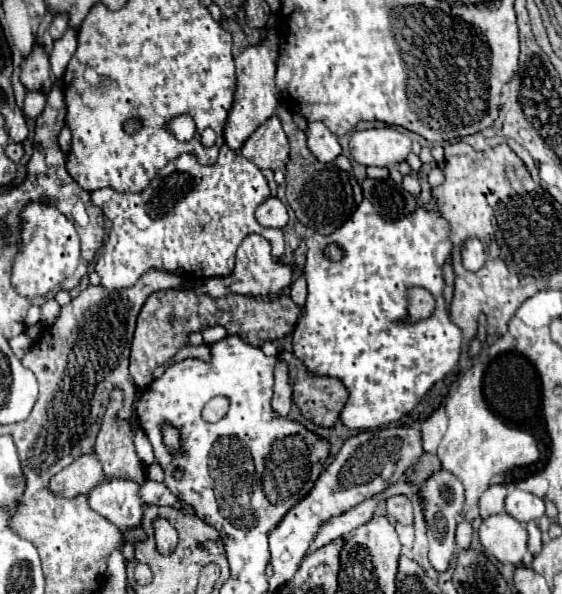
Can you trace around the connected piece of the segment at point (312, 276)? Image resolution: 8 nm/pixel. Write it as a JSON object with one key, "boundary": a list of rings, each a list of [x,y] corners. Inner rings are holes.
{"boundary":[[[363,201],[353,217],[331,235],[313,233],[307,243],[307,261],[303,277],[307,281],[307,303],[293,329],[293,353],[303,361],[307,371],[317,375],[329,375],[341,379],[349,391],[349,399],[341,411],[341,421],[349,429],[369,431],[399,421],[407,415],[421,397],[447,373],[455,371],[461,353],[461,331],[449,321],[445,299],[441,295],[445,281],[441,265],[451,257],[451,241],[447,237],[447,223],[437,211],[415,209],[415,213],[401,221],[387,223],[373,209],[371,201]],[[337,243],[345,255],[339,261],[331,261],[327,245]],[[413,285],[427,289],[435,297],[435,313],[419,323],[401,323],[407,315],[405,291]]]}

